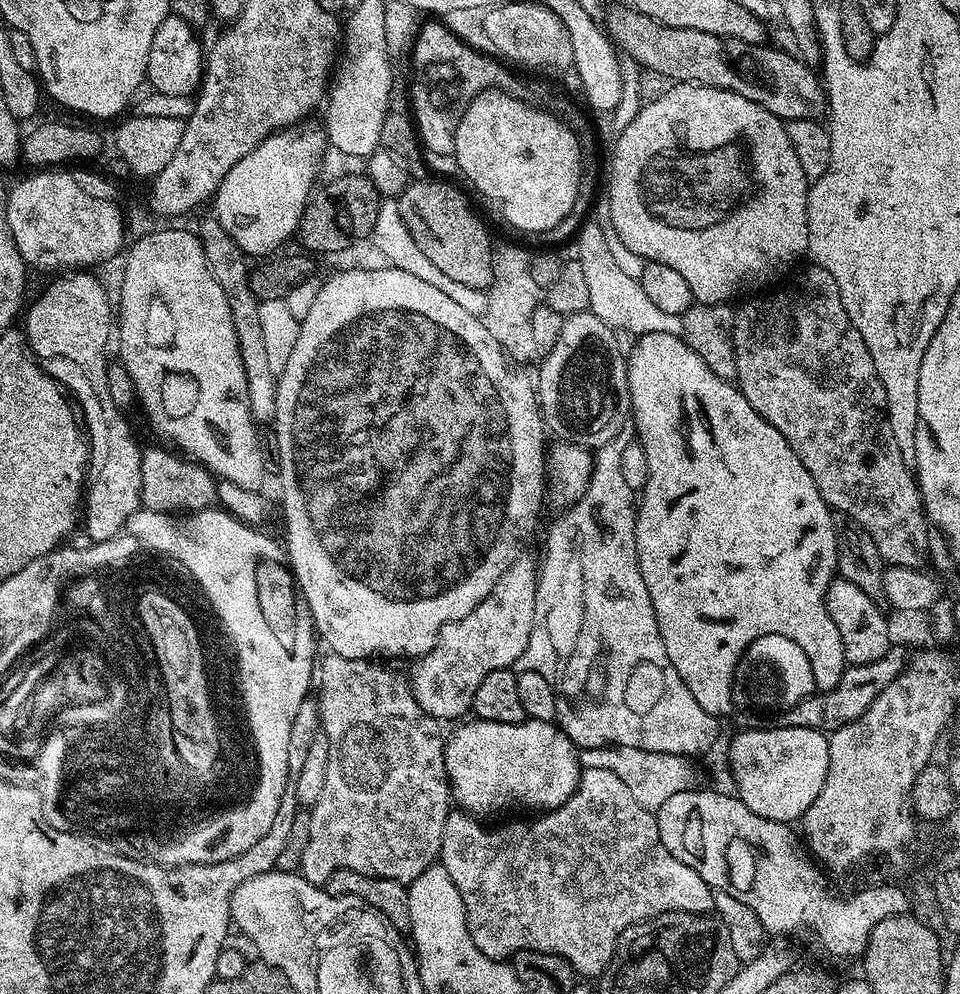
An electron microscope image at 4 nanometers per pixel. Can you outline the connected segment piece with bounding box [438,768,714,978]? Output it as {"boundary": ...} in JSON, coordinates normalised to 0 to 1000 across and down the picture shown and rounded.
{"boundary":[[[609,773],[604,778],[604,786],[600,797],[589,809],[581,811],[575,817],[559,820],[554,825],[542,825],[539,829],[525,829],[522,833],[507,833],[507,828],[493,823],[482,815],[471,815],[467,818],[465,835],[460,835],[460,851],[456,862],[461,869],[465,879],[469,879],[469,887],[477,895],[484,911],[485,928],[488,929],[490,942],[495,952],[502,960],[508,961],[515,966],[528,967],[544,956],[560,956],[565,960],[581,960],[590,964],[590,968],[596,970],[596,975],[605,983],[618,982],[624,984],[633,975],[638,962],[642,959],[642,952],[646,949],[646,941],[664,930],[670,930],[672,926],[680,926],[692,918],[718,918],[719,920],[738,920],[744,914],[744,894],[736,889],[731,882],[715,867],[706,867],[698,855],[690,847],[685,839],[685,827],[682,820],[674,817],[669,811],[665,811],[664,805],[656,799],[655,793],[647,787],[635,775],[619,775]]]}

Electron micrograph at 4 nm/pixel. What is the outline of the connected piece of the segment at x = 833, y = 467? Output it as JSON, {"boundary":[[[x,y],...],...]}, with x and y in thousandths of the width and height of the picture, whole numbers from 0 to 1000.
{"boundary":[[[848,264],[843,265],[843,270],[836,270],[838,269],[834,269],[832,273],[820,283],[820,285],[813,288],[818,288],[818,290],[809,289],[807,291],[809,294],[806,295],[805,298],[796,298],[800,296],[784,297],[782,300],[774,303],[776,306],[773,307],[772,310],[768,309],[766,311],[767,319],[765,320],[765,332],[763,333],[763,339],[765,340],[765,356],[767,357],[767,363],[769,364],[766,385],[769,387],[772,396],[777,400],[777,404],[781,404],[781,408],[785,408],[785,412],[790,412],[790,416],[794,416],[794,421],[798,421],[798,425],[802,425],[802,429],[806,429],[806,433],[810,433],[810,437],[815,437],[815,441],[819,441],[819,445],[823,445],[823,453],[827,453],[827,457],[831,457],[831,461],[835,461],[835,469],[840,469],[840,473],[844,473],[844,481],[848,481],[848,489],[852,489],[856,501],[863,506],[863,510],[867,512],[868,516],[875,518],[876,515],[876,520],[888,523],[894,529],[898,529],[898,533],[902,533],[902,537],[906,537],[906,541],[910,541],[910,549],[915,549],[915,557],[921,563],[922,568],[932,569],[934,571],[963,571],[964,568],[966,568],[965,565],[967,563],[967,531],[969,532],[969,524],[967,518],[963,515],[963,506],[958,500],[958,488],[954,486],[951,472],[948,470],[947,464],[940,461],[940,453],[935,453],[935,445],[931,441],[931,433],[927,433],[925,413],[923,412],[923,392],[915,380],[915,372],[910,368],[910,360],[906,360],[906,352],[902,348],[902,344],[898,340],[894,328],[890,328],[890,324],[885,324],[885,316],[881,316],[881,308],[877,308],[877,296],[873,292],[873,284],[869,284],[867,277],[863,275],[860,271],[853,270]]]}

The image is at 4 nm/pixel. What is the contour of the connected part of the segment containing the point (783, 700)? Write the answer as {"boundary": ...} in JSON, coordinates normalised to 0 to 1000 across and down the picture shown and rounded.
{"boundary":[[[800,638],[788,642],[771,664],[768,683],[770,691],[777,694],[780,702],[796,710],[810,708],[810,711],[818,712],[851,695],[843,660],[835,650],[818,639]]]}

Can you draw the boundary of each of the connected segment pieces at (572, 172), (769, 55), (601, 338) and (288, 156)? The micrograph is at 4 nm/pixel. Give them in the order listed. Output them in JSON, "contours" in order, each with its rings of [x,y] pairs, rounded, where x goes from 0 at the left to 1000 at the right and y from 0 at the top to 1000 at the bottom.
{"contours":[[[[507,89],[485,107],[473,135],[473,162],[498,192],[521,208],[531,228],[561,235],[579,229],[596,213],[606,180],[604,144],[583,118],[521,92]]],[[[642,2],[631,12],[631,28],[657,59],[668,69],[680,72],[683,76],[693,76],[696,82],[705,85],[730,85],[733,89],[747,89],[765,95],[773,95],[773,99],[781,99],[781,103],[790,103],[802,115],[806,115],[818,123],[823,121],[854,121],[860,113],[860,94],[851,69],[840,66],[832,56],[824,51],[816,52],[813,48],[800,48],[799,43],[782,44],[769,38],[735,34],[731,30],[706,30],[698,26],[690,26],[690,22],[681,22],[681,18],[673,18],[673,14],[665,14],[665,10],[654,8],[649,2]]],[[[603,314],[588,320],[585,337],[581,339],[581,344],[577,344],[572,354],[566,355],[561,363],[563,379],[557,379],[556,389],[567,430],[574,438],[576,435],[579,443],[589,443],[620,453],[635,445],[635,441],[640,441],[644,433],[655,426],[658,401],[654,395],[654,367],[651,355],[646,355],[646,346],[642,341],[643,335],[631,328],[627,320],[623,320],[618,314]]],[[[313,123],[278,137],[252,163],[247,163],[227,187],[223,198],[226,223],[248,243],[255,259],[279,260],[309,236],[321,199],[330,184],[329,172],[340,150],[336,128]]]]}

